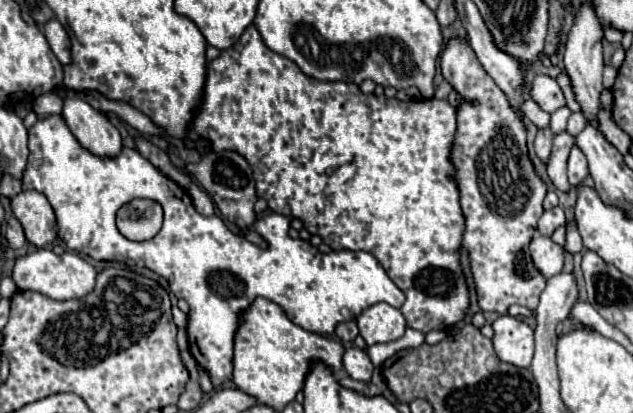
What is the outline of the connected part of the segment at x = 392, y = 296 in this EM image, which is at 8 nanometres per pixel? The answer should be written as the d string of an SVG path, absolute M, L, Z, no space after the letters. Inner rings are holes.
M48 116L44 120L38 120L32 128L28 128L28 150L30 150L30 162L24 170L22 188L38 190L48 198L50 206L56 212L58 236L60 240L64 240L64 244L70 250L86 254L92 260L106 260L106 262L134 260L138 264L142 262L146 268L150 268L152 272L168 280L170 292L176 298L184 298L188 302L190 352L196 358L196 362L210 374L214 386L220 386L232 378L236 326L240 322L242 312L258 296L276 302L294 324L316 334L334 334L336 324L356 318L364 308L376 302L386 302L394 308L400 308L404 304L402 290L388 278L388 274L372 254L352 252L352 250L322 254L310 242L304 242L300 238L298 240L290 238L288 236L290 218L282 214L268 214L254 224L254 230L270 244L264 250L248 242L246 238L232 234L216 214L212 216L198 214L188 190L178 186L174 180L166 178L156 166L152 166L146 158L142 158L138 150L124 146L118 156L94 156L74 138L74 134L64 124L62 116ZM134 198L154 200L164 210L164 222L160 232L154 238L144 242L132 242L124 238L116 228L116 210L120 210L124 204L132 202Z

